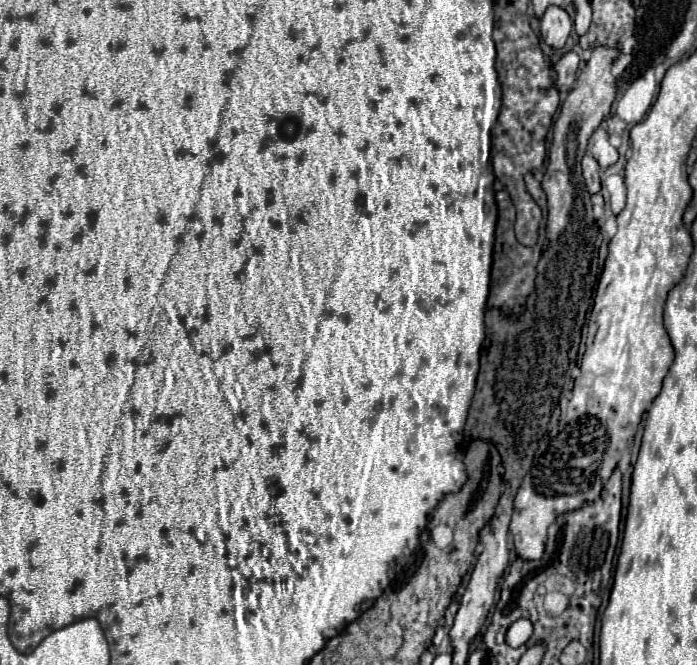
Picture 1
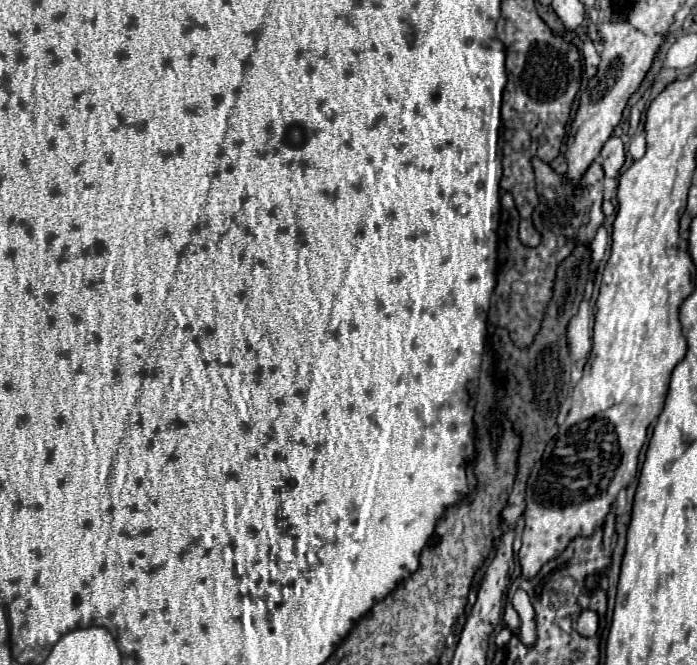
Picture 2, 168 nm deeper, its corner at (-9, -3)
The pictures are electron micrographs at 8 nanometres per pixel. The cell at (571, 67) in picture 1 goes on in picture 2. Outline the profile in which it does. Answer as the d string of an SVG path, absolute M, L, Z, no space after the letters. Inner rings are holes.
M591 41L585 43L583 47L583 57L585 57L585 73L587 73L587 79L591 79L597 71L597 65L599 65L599 53L595 49L595 45Z

